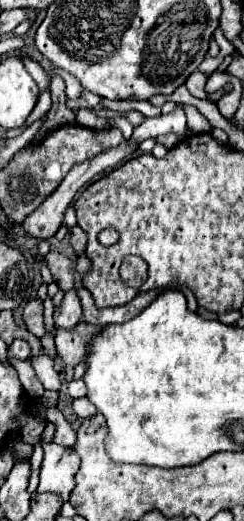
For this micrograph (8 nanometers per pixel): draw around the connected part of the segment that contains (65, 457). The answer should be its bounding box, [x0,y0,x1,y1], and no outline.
[37,444,79,500]

